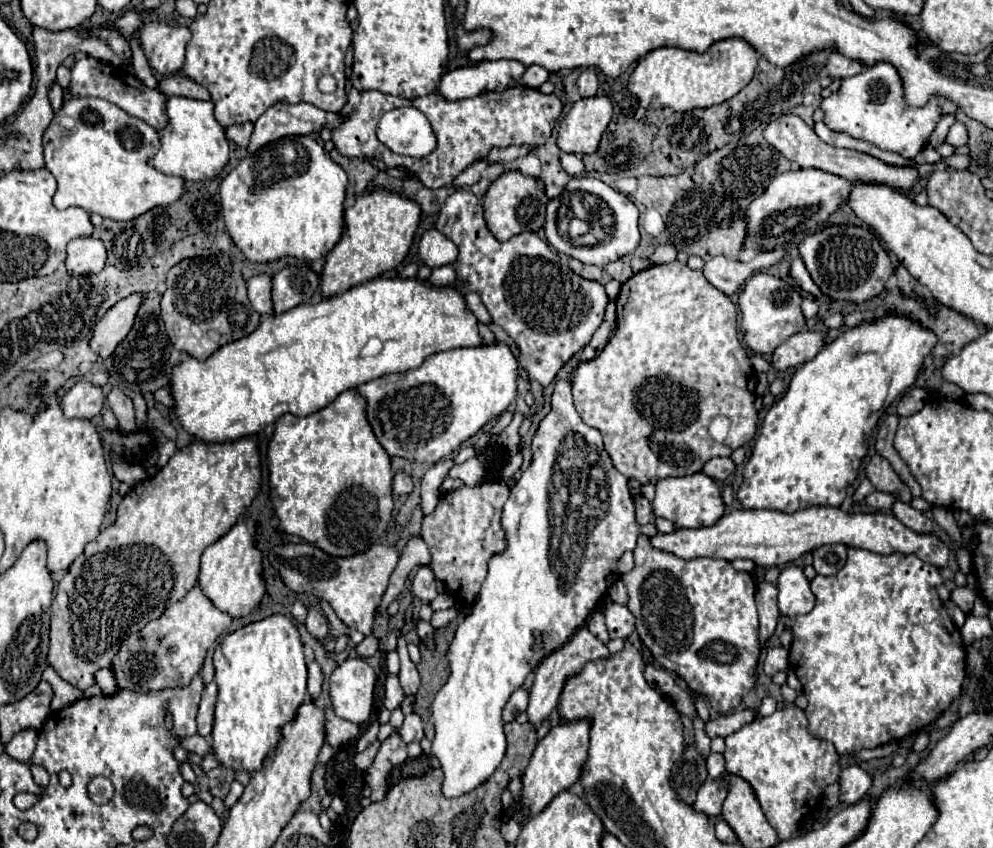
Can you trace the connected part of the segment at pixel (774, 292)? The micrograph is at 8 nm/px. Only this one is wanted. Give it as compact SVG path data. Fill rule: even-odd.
M757 272L747 282L739 294L739 310L741 310L741 330L745 334L745 342L757 354L773 354L777 346L781 346L793 334L805 330L805 320L801 314L801 294L789 282L779 280L771 274Z

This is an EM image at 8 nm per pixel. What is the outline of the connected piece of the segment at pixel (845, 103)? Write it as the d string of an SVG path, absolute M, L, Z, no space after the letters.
M877 62L861 74L841 80L839 90L821 102L821 110L825 112L823 122L827 128L871 142L873 146L895 152L903 158L915 158L929 144L929 136L943 116L941 96L931 96L921 108L907 104L903 80L897 68L889 62Z

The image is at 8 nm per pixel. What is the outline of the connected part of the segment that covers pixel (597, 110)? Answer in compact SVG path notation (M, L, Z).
M607 96L581 98L559 122L557 146L563 152L593 154L611 122L611 116L613 106Z

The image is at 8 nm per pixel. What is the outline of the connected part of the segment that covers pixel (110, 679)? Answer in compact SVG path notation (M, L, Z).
M111 666L97 670L95 672L95 682L103 688L103 694L105 696L117 692L117 680L115 680L115 674L113 674L113 668Z

